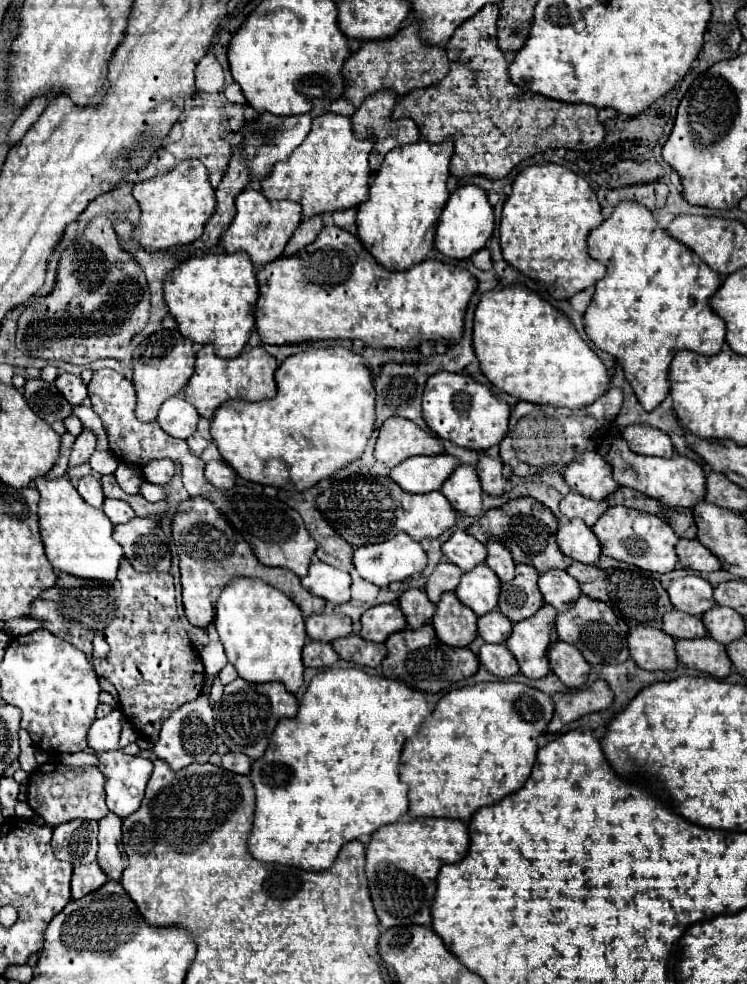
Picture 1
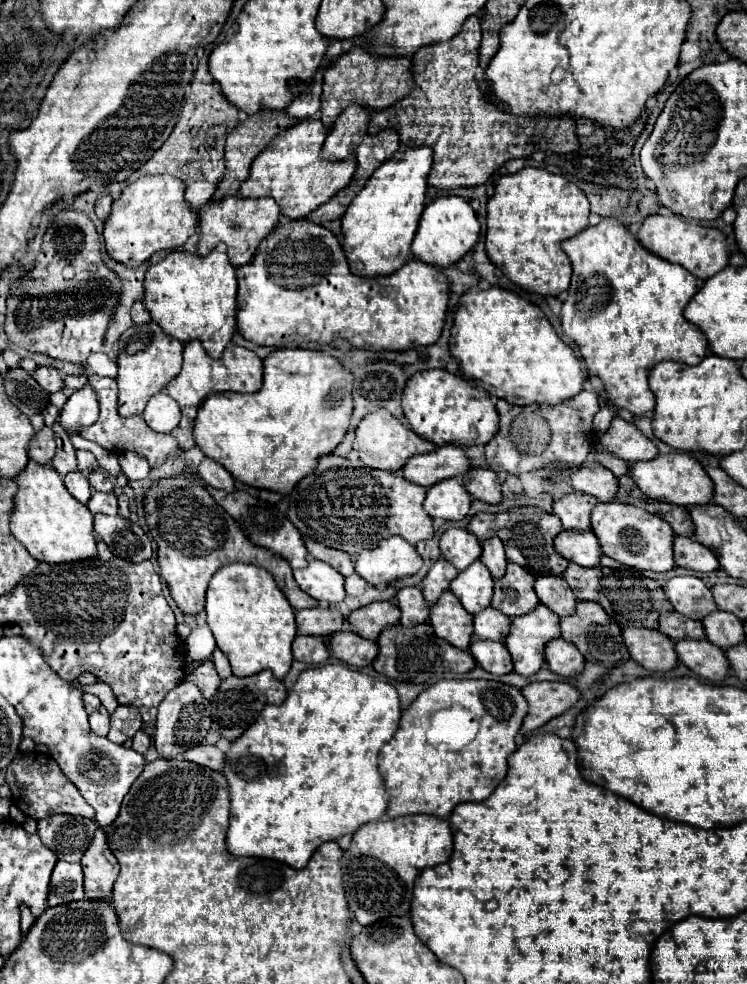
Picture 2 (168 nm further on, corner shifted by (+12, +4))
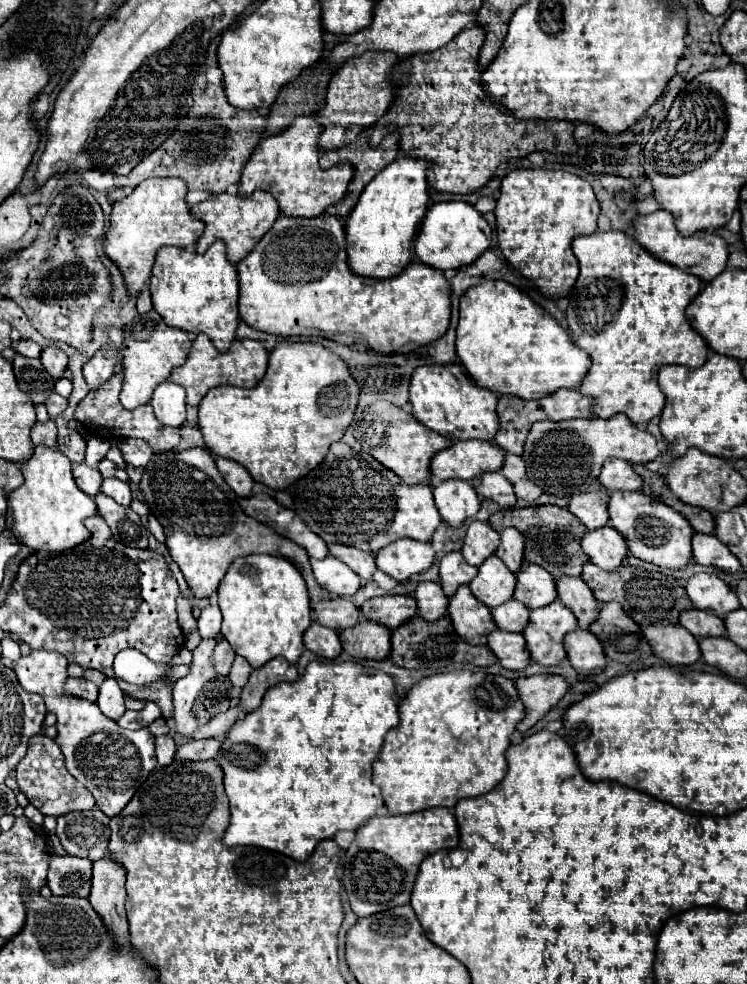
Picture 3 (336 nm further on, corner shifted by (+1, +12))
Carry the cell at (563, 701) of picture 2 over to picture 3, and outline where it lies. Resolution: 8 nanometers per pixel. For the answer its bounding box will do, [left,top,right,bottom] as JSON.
[515,676,569,732]

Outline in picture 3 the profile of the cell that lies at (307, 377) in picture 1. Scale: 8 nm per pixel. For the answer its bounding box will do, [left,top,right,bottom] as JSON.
[199,342,359,490]

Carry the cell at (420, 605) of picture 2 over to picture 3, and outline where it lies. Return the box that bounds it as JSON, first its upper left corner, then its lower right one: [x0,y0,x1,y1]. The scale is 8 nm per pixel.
[415,582,449,622]

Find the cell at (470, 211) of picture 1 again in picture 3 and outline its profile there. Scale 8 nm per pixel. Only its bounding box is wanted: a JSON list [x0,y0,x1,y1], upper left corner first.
[415,202,491,270]

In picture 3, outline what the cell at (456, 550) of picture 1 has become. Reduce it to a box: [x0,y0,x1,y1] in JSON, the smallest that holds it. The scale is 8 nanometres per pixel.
[461,522,499,566]

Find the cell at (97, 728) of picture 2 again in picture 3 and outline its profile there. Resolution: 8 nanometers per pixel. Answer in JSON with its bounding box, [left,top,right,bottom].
[97,678,125,720]

